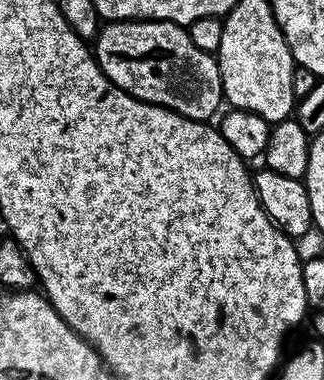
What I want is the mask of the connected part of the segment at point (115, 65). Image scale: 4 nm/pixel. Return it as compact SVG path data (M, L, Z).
M105 21L94 39L94 57L104 75L130 96L165 106L195 122L215 119L216 109L224 102L219 61L202 52L177 22Z

